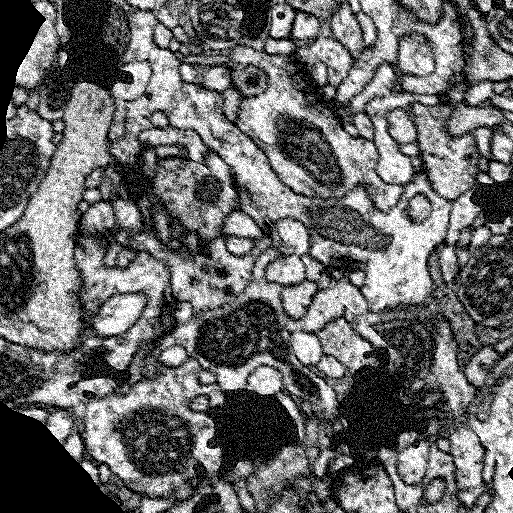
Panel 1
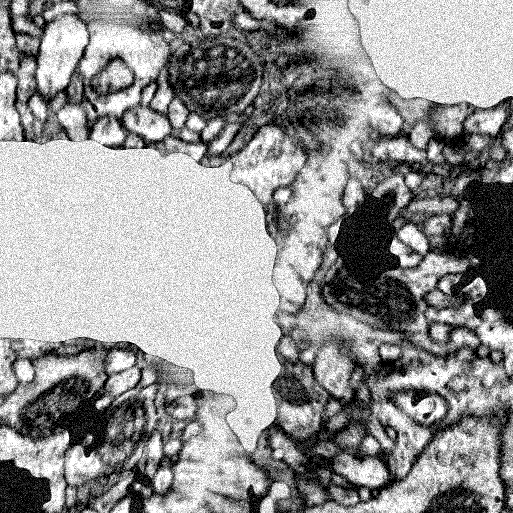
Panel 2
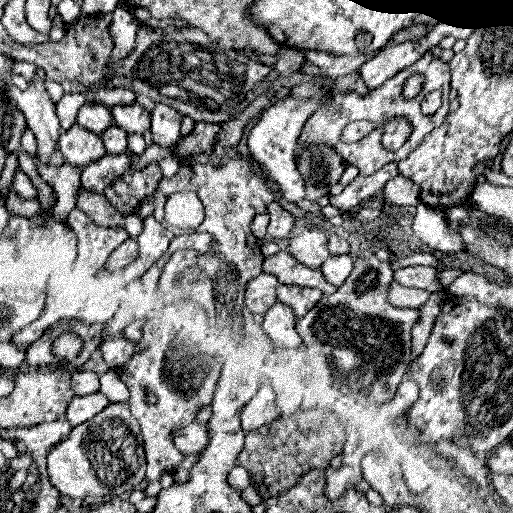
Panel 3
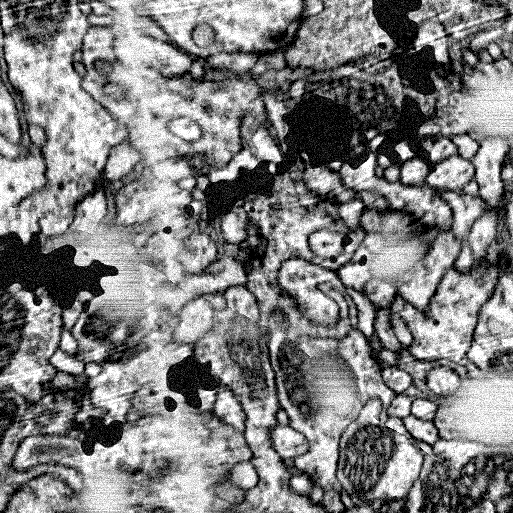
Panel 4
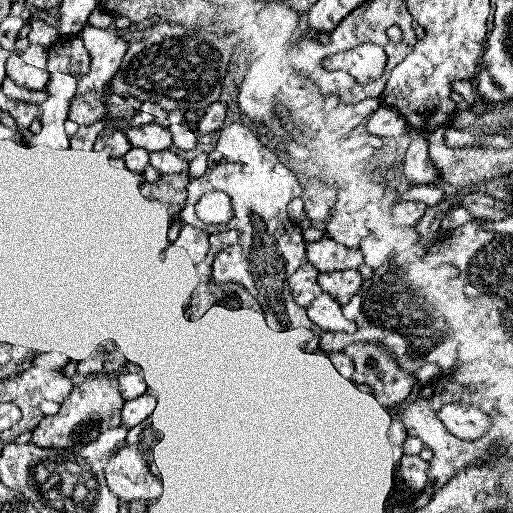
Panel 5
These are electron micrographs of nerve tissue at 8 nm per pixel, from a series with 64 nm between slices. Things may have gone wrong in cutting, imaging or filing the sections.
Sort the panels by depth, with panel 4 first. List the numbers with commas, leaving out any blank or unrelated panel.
4, 3, 5, 1, 2

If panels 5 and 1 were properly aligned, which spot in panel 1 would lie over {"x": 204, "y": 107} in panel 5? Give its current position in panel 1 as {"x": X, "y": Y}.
{"x": 463, "y": 274}

